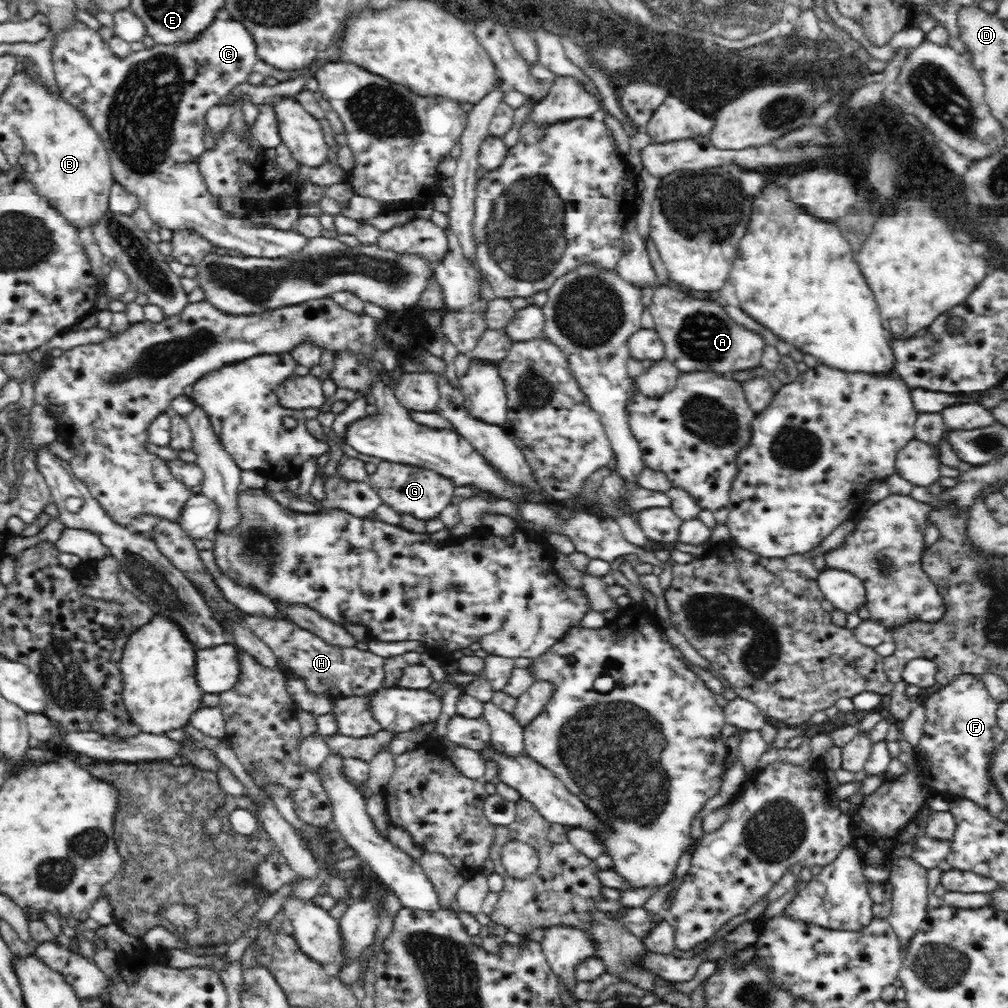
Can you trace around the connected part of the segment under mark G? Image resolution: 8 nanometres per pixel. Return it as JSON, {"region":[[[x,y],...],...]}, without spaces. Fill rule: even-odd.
{"region":[[[382,461],[368,480],[372,488],[382,497],[382,502],[396,513],[411,514],[423,521],[439,515],[451,502],[456,488],[450,480],[427,468],[388,461]]]}

